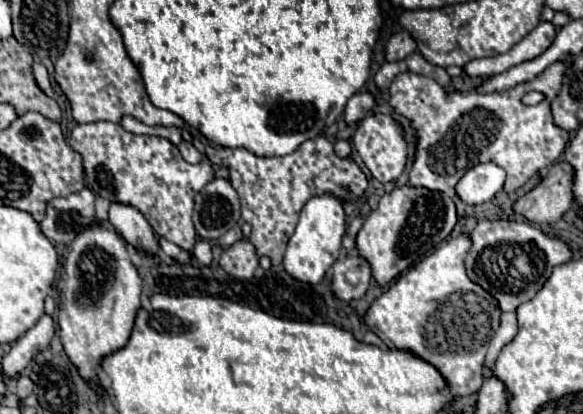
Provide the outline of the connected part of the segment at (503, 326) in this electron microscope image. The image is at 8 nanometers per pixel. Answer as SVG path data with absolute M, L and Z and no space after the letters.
M502 313L498 331L494 333L494 339L490 341L490 347L488 347L488 353L486 353L486 359L484 359L484 369L482 369L484 379L490 379L492 367L494 367L494 361L496 361L500 349L514 339L516 331L518 331L518 327L516 327L516 313Z

